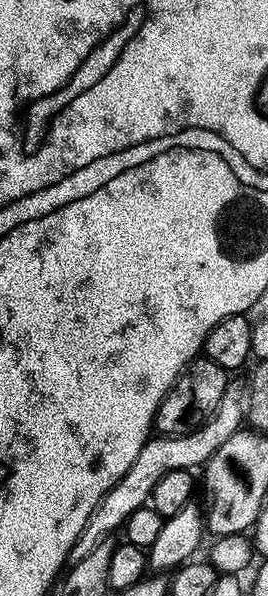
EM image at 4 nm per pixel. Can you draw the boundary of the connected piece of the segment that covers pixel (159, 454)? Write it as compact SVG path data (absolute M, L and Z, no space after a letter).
M236 379L229 380L226 395L222 395L222 403L218 403L218 411L214 411L214 415L209 421L182 435L149 436L142 451L138 451L138 459L134 459L134 463L130 463L130 471L126 471L126 475L122 475L122 479L118 479L118 483L114 483L114 487L110 487L110 491L100 500L98 507L90 515L82 535L76 540L74 547L70 547L68 561L75 563L86 559L86 555L90 555L90 551L94 551L97 543L111 538L115 529L117 532L128 522L130 514L145 508L152 500L154 483L158 483L158 479L162 479L162 475L183 469L196 471L207 465L208 460L214 455L214 451L218 451L218 447L222 447L222 443L226 443L226 439L230 439L230 435L237 433L245 424L249 400L249 390L245 386L243 389Z

